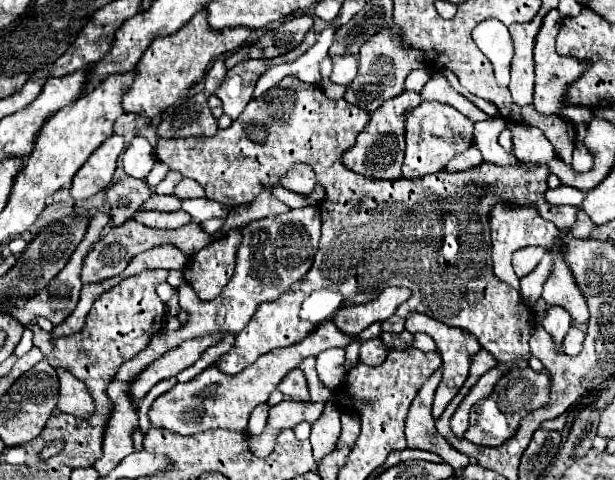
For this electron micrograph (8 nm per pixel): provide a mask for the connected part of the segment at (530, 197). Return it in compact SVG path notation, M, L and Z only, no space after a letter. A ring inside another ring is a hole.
M285 76L279 84L269 88L263 98L251 100L241 112L241 116L233 120L227 130L217 130L215 136L159 138L155 146L157 160L167 164L169 170L177 170L183 176L199 182L205 188L209 200L221 202L229 209L232 209L232 205L237 207L253 202L265 186L277 186L279 178L291 166L295 166L295 162L311 164L317 174L317 182L323 184L327 192L325 200L319 204L323 216L323 236L311 270L303 280L295 282L291 290L281 294L279 300L264 302L257 308L251 322L241 330L239 336L235 336L235 344L229 354L221 356L215 363L221 372L235 376L273 348L301 342L325 320L333 320L341 306L365 304L371 298L377 298L387 286L405 286L413 292L413 296L399 306L399 316L407 318L411 312L421 312L433 316L439 322L445 322L447 326L467 330L479 340L479 344L487 352L499 358L499 364L505 364L519 354L531 356L529 336L531 328L535 326L533 310L521 304L519 292L509 284L501 282L493 274L492 264L487 264L487 258L491 254L489 214L497 202L513 206L533 206L541 218L551 220L557 228L571 228L575 224L577 208L551 206L545 202L543 194L547 190L547 168L537 164L527 164L525 168L499 168L489 162L483 162L473 170L457 174L439 170L437 174L427 174L425 178L415 180L373 180L355 174L345 168L341 156L353 146L357 134L365 128L367 122L367 110L361 110L345 102L343 98L329 100L317 84L305 84L295 76ZM477 194L487 194L487 198L483 198L485 202L479 200Z

